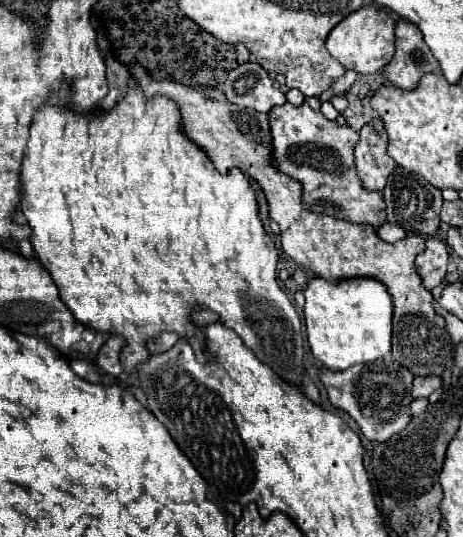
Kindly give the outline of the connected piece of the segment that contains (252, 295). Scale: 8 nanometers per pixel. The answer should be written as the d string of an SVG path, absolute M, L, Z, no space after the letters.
M129 80L129 94L109 112L99 114L77 114L69 108L65 108L69 100L69 88L67 84L57 86L57 94L47 100L47 104L35 114L35 120L31 124L31 138L25 148L23 156L23 168L21 168L21 184L23 184L23 200L21 200L21 212L25 214L27 222L33 228L31 234L31 244L41 260L43 268L49 270L53 282L59 288L59 296L65 302L65 306L71 310L75 320L79 320L83 326L93 328L97 332L109 332L115 336L121 336L125 340L125 346L121 348L119 362L125 374L135 374L137 366L147 362L151 358L151 352L147 348L147 342L153 336L159 336L161 332L175 332L179 338L187 338L191 348L195 350L195 356L201 364L209 364L209 358L205 354L205 336L199 324L193 324L191 312L193 306L203 306L205 310L213 310L219 316L219 322L225 328L231 328L243 344L267 366L275 370L275 374L303 390L303 376L305 376L305 364L303 364L303 338L301 338L301 320L299 314L295 312L291 300L287 294L281 290L277 282L277 260L279 254L275 250L275 244L271 236L263 230L263 224L259 220L257 212L257 200L255 192L245 178L245 174L237 168L233 168L227 176L221 176L207 154L203 154L201 148L197 148L191 140L187 140L179 132L179 108L175 106L173 100L167 100L165 96L155 96L155 98L145 98L143 92L135 86L133 80Z

